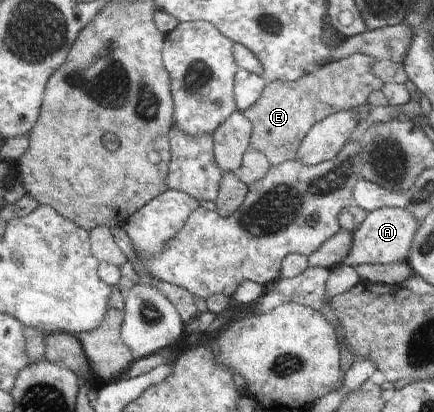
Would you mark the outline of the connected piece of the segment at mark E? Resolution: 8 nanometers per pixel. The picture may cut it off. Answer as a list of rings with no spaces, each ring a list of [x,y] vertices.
[[[356,53],[331,61],[296,82],[281,79],[267,82],[259,100],[242,112],[252,125],[251,149],[265,154],[271,165],[296,161],[301,142],[315,124],[333,114],[368,104],[369,94],[382,90],[385,83],[373,72],[375,62],[377,59],[367,54]]]

